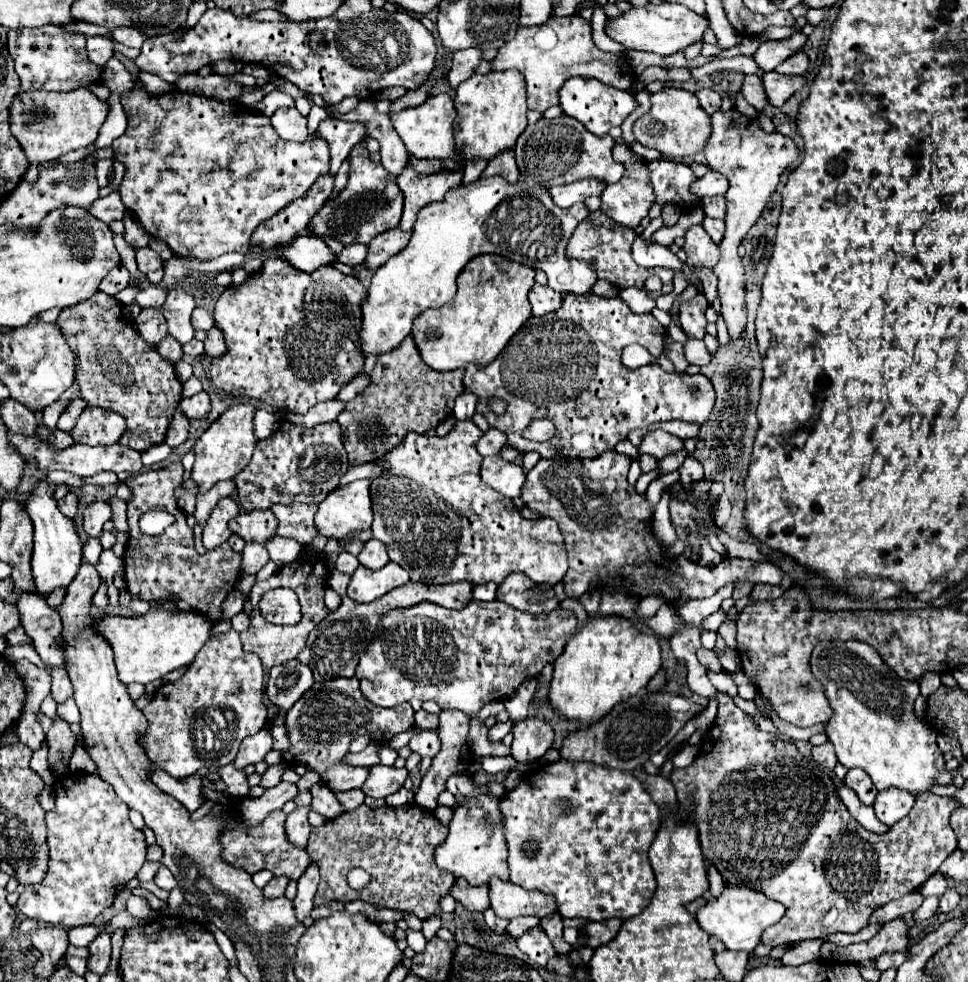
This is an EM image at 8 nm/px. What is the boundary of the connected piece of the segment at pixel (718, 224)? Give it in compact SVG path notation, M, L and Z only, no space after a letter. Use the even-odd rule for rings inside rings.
M705 217L703 219L703 229L709 233L709 237L719 243L723 239L723 233L725 233L725 223L721 219L711 219L711 217Z

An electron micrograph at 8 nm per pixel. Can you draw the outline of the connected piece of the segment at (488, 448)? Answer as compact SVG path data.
M495 429L487 431L487 433L479 439L479 443L477 443L477 451L479 451L483 457L487 457L487 455L499 455L503 447L507 447L505 437L503 437L501 431L495 431Z

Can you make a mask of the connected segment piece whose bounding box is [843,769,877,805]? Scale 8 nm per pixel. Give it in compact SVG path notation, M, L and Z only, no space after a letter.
M851 769L843 781L845 785L853 787L853 791L857 793L857 797L861 799L861 803L865 805L873 805L877 789L873 787L873 781L869 779L869 775L863 769Z

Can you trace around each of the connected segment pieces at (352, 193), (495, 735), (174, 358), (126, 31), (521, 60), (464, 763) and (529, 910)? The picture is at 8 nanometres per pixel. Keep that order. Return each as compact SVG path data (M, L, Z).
M363 141L357 143L357 147L353 147L353 153L349 155L349 165L351 169L349 169L349 179L345 189L335 199L329 199L325 207L317 211L317 215L313 215L313 221L309 221L307 229L315 237L321 239L333 237L343 245L349 243L369 245L373 237L377 237L383 231L395 229L399 225L401 211L403 211L403 195L401 189L397 187L395 175L389 175L389 171L385 171L381 163L373 163L369 159Z
M511 721L507 723L495 723L491 729L489 729L489 741L501 741L509 731L511 731Z
M167 335L159 345L157 345L157 351L161 353L163 359L169 359L173 365L177 365L183 357L183 351L181 351L181 343L177 339L173 339L171 335Z
M117 27L113 29L113 39L117 43L123 43L127 47L135 47L135 49L141 49L141 45L145 43L145 35L141 31L137 31L135 27Z
M581 15L551 17L539 27L519 27L517 35L505 43L491 63L491 71L515 69L523 75L527 87L527 107L547 111L559 105L559 89L571 77L591 77L617 89L633 85L633 71L623 57L599 51L591 39L591 23Z
M443 709L439 713L439 739L441 739L441 751L433 757L431 767L427 769L419 791L415 793L415 803L419 807L425 807L427 811L433 811L437 807L437 797L441 791L445 791L445 781L455 773L465 773L469 765L473 763L471 749L467 745L467 733L469 733L469 717L457 709Z
M497 877L489 881L489 901L495 915L505 919L521 915L535 915L541 919L557 911L557 903L551 895L541 891L527 891L511 881L501 881Z

